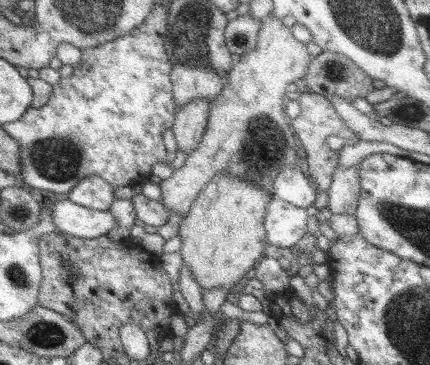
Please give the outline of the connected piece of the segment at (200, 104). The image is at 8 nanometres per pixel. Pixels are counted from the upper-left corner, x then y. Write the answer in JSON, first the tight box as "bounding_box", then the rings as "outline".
{"bounding_box":[171,101,210,155],"outline":[[[190,101],[176,112],[171,129],[178,144],[177,150],[188,155],[198,147],[206,129],[209,109],[210,103],[206,101]]]}

